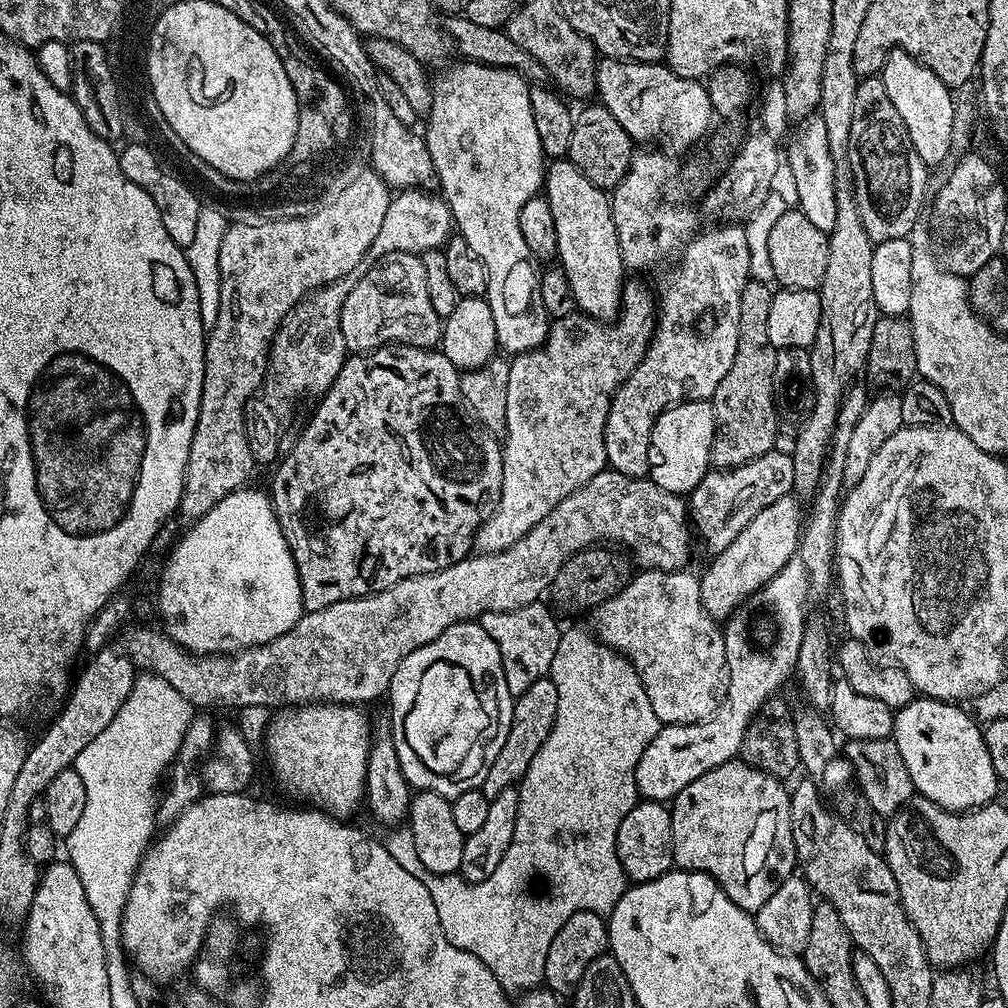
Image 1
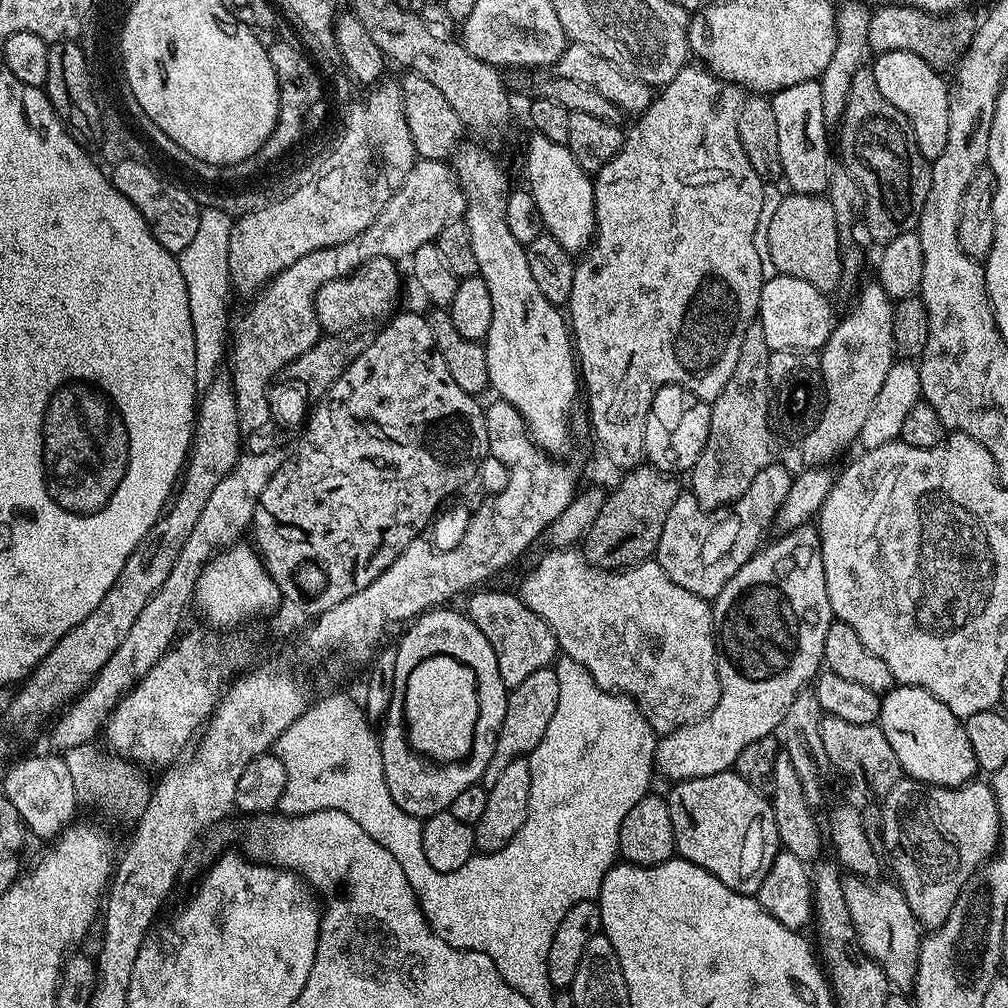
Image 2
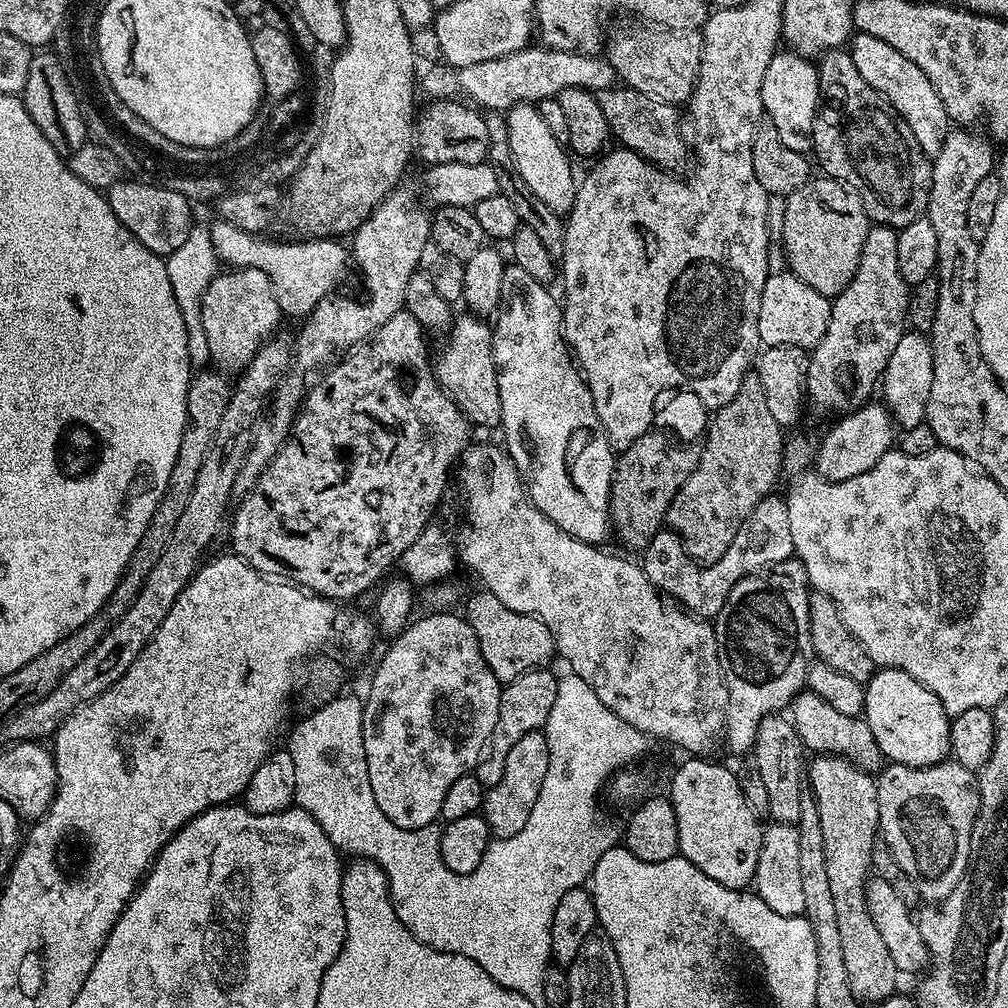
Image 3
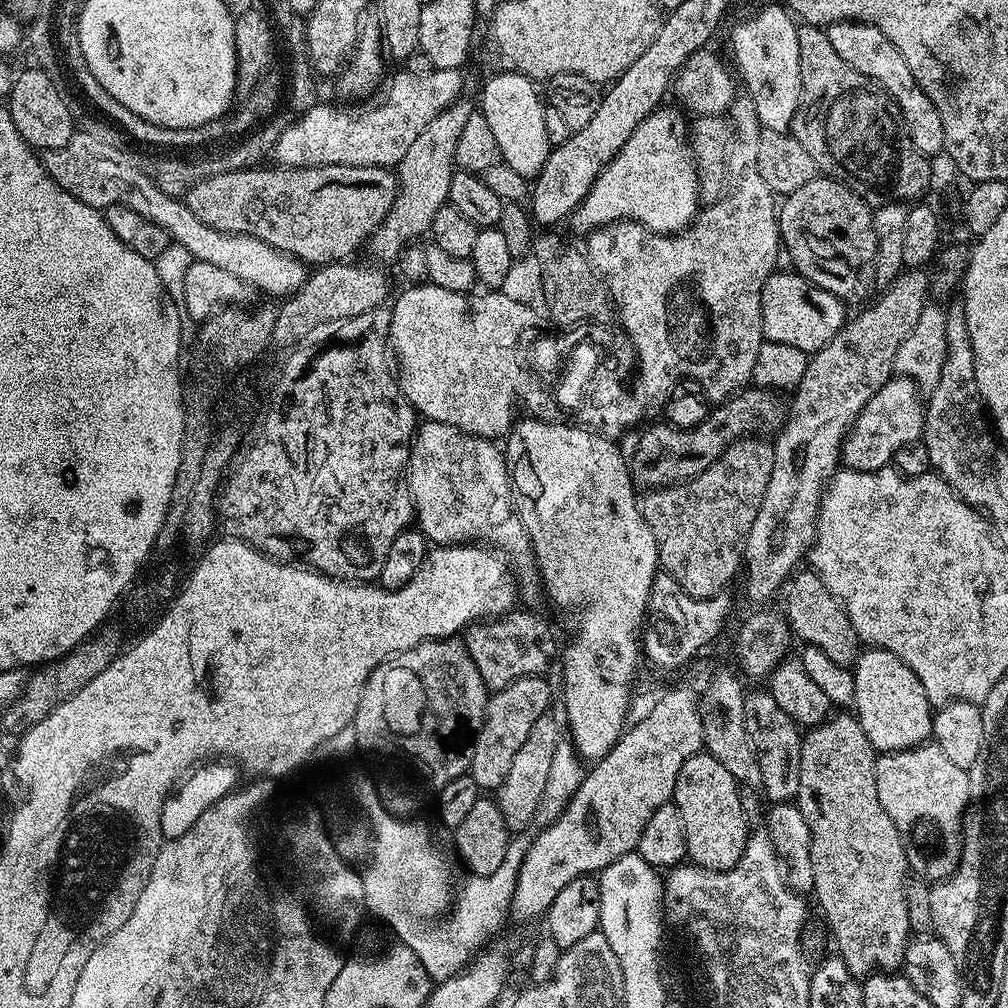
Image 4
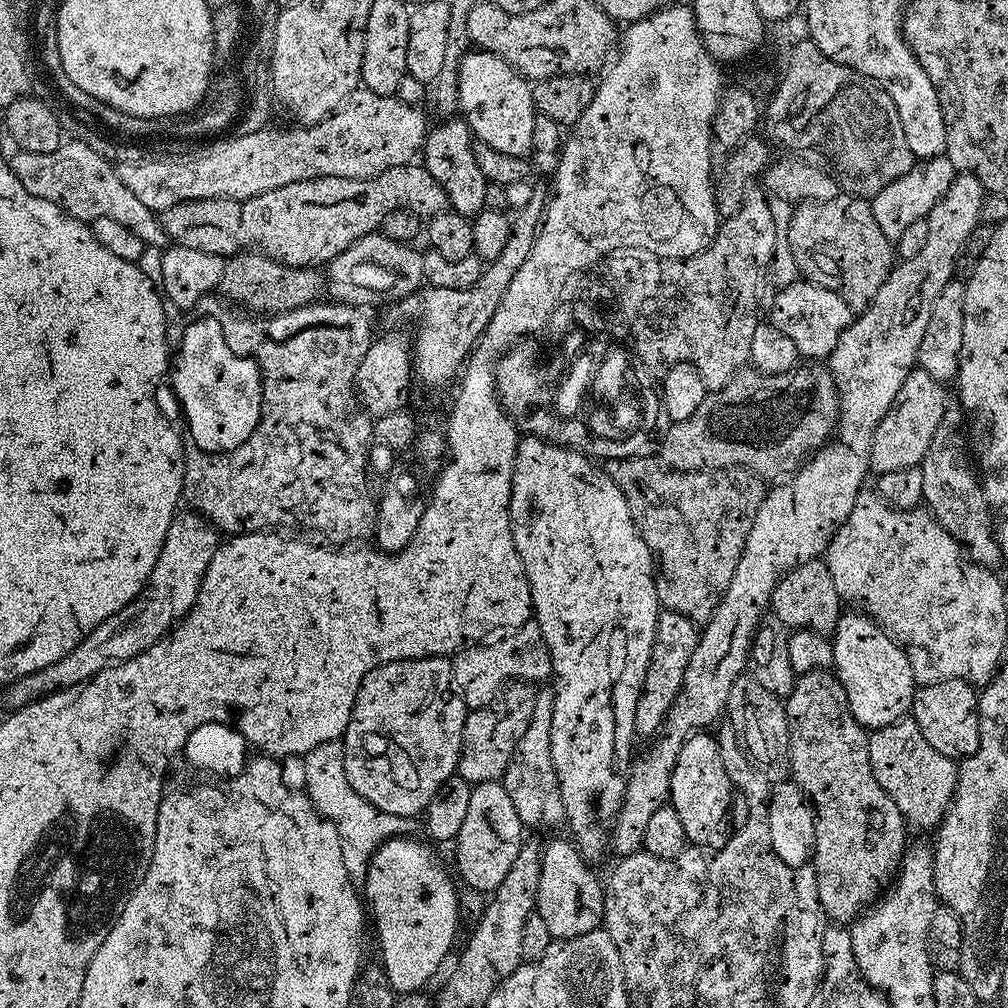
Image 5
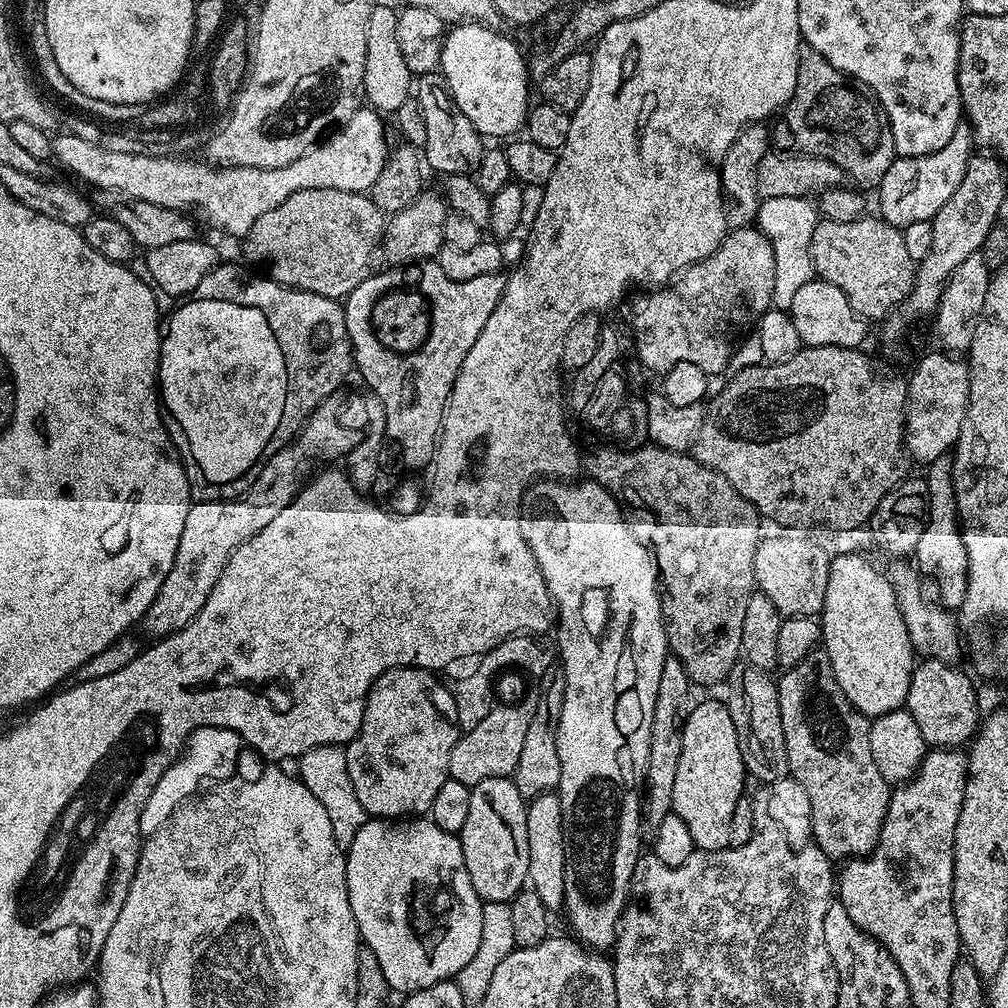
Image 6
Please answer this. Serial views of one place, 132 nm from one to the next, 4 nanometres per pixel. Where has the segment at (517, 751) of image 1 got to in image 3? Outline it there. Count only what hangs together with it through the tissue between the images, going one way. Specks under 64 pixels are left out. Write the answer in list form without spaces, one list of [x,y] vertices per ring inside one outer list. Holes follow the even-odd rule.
[[[535,668],[533,672],[509,680],[501,687],[498,722],[494,722],[492,738],[474,769],[478,782],[482,782],[486,790],[498,786],[498,781],[502,779],[502,770],[506,770],[506,754],[510,754],[514,742],[518,742],[518,738],[523,738],[525,734],[543,729],[546,718],[550,718],[550,706],[554,706],[556,682],[557,677],[551,676],[548,670]]]

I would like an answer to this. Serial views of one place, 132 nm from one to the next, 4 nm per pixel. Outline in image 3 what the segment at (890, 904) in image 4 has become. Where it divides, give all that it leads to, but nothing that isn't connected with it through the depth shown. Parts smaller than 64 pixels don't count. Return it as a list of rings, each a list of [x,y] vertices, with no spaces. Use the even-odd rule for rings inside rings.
[[[820,754],[812,765],[806,768],[806,784],[816,797],[818,818],[822,818],[822,842],[826,849],[826,875],[830,881],[830,891],[834,897],[834,911],[838,918],[838,930],[842,937],[842,954],[846,961],[846,975],[850,977],[850,990],[854,998],[868,1006],[875,1006],[879,1000],[889,1000],[897,995],[896,979],[898,973],[894,966],[894,958],[886,951],[886,942],[882,942],[882,934],[878,934],[878,926],[874,926],[874,918],[866,906],[864,887],[868,885],[872,868],[872,851],[878,848],[880,831],[880,807],[878,806],[877,777],[870,772],[863,772],[857,764],[851,764],[840,756]]]

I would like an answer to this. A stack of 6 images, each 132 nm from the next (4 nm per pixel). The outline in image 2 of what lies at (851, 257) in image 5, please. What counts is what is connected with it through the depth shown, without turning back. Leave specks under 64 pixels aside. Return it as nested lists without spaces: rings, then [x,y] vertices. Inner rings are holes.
[[[788,194],[788,197],[767,217],[768,248],[766,244],[766,260],[772,264],[777,273],[790,278],[802,278],[802,282],[810,282],[819,292],[832,294],[836,287],[841,287],[844,279],[842,270],[842,233],[834,206],[823,195],[802,196]]]

